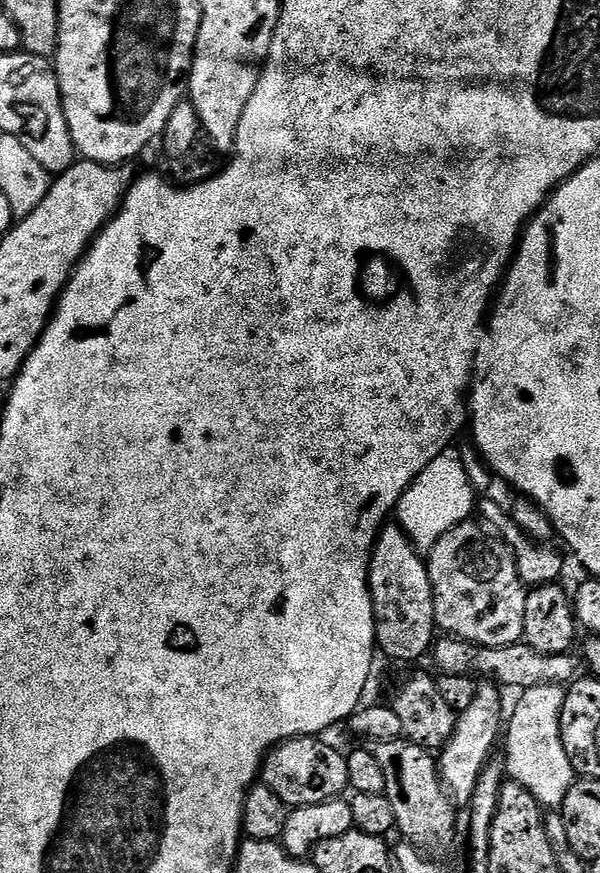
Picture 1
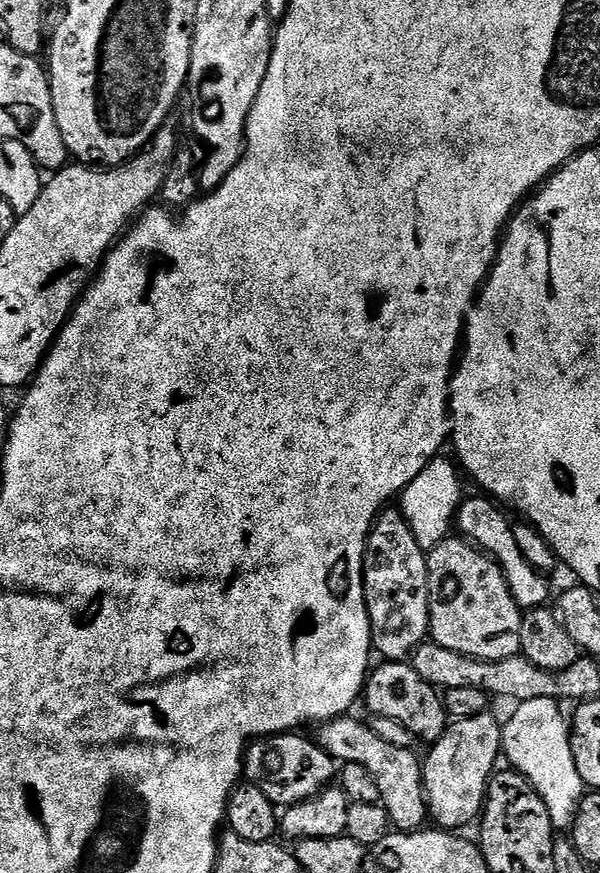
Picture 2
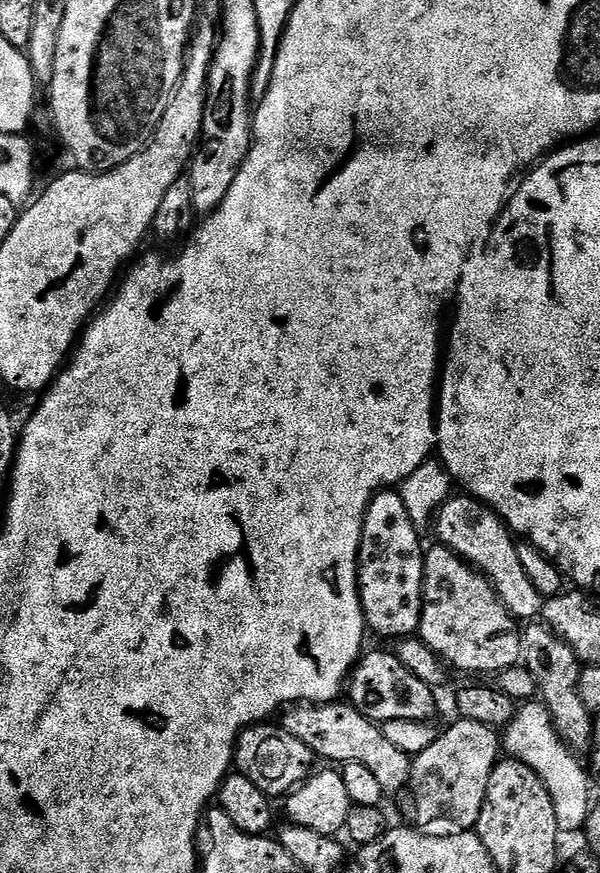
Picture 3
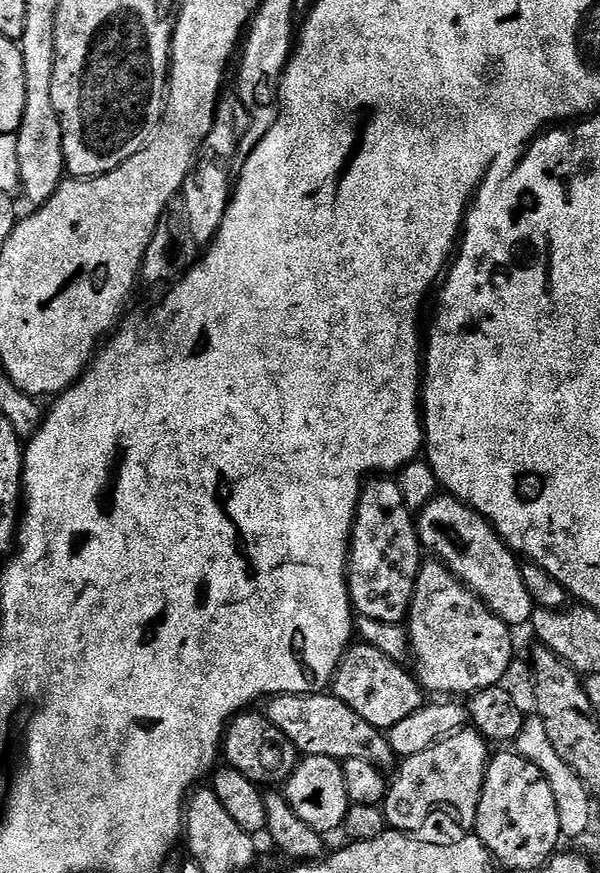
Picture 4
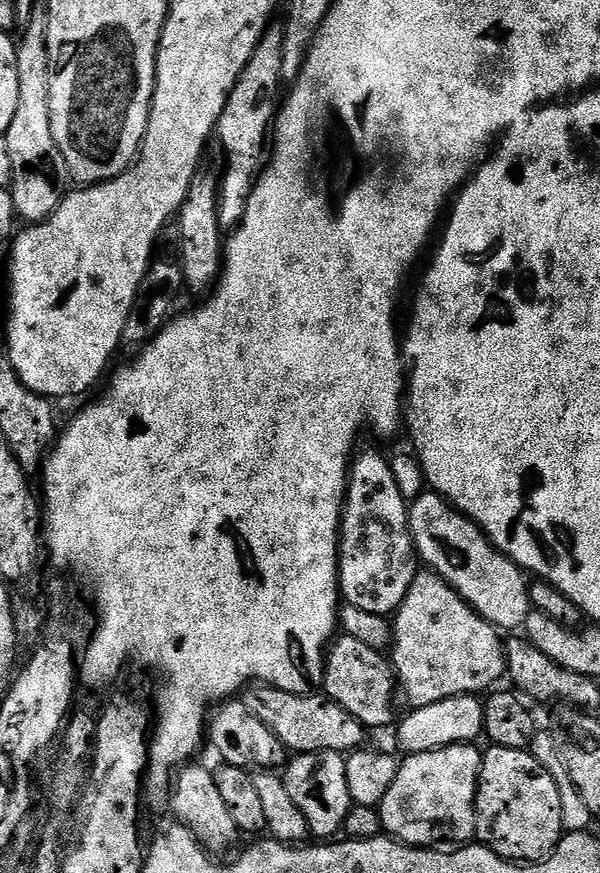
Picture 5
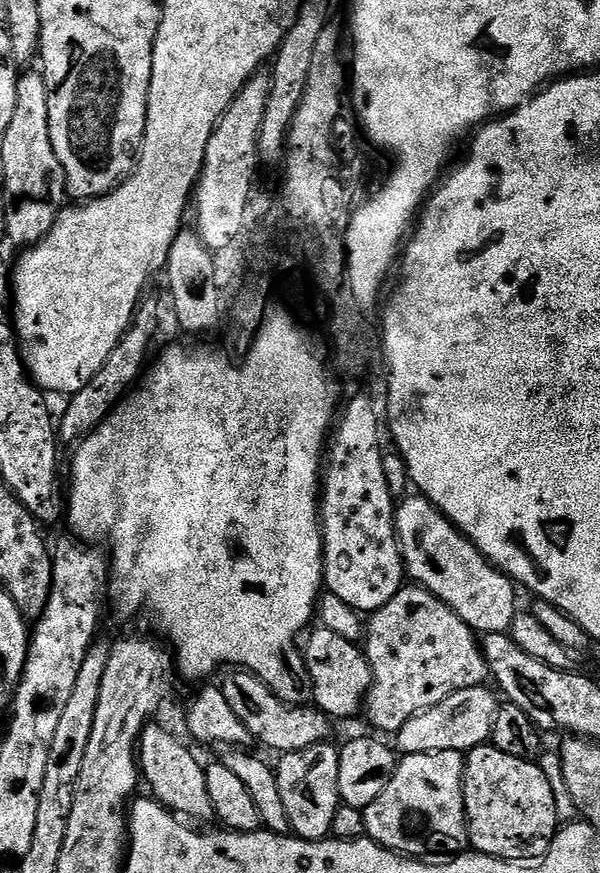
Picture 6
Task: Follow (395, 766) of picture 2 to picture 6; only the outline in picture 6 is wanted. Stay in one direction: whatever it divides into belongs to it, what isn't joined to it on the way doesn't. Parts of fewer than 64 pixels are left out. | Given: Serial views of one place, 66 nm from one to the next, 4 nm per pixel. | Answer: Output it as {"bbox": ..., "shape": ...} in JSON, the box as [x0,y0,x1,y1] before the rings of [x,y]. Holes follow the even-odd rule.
{"bbox":[222,670,334,754],"shape":[[[232,670],[222,681],[224,697],[230,702],[230,710],[238,714],[240,721],[250,730],[252,736],[261,740],[276,754],[297,752],[315,744],[327,741],[334,727],[333,721],[326,713],[315,706],[297,706],[279,700],[269,685],[262,683],[254,673],[247,670]]]}

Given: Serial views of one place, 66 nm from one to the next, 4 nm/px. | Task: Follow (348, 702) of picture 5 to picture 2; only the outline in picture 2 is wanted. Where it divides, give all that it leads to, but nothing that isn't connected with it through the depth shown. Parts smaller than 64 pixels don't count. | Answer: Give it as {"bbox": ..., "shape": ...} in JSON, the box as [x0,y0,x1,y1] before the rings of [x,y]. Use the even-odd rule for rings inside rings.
{"bbox":[362,662,450,742],"shape":[[[380,662],[380,665],[369,671],[368,679],[362,693],[363,703],[368,703],[373,717],[386,716],[406,726],[417,741],[434,742],[442,738],[448,729],[450,717],[448,707],[444,705],[443,695],[418,670],[408,662]]]}

